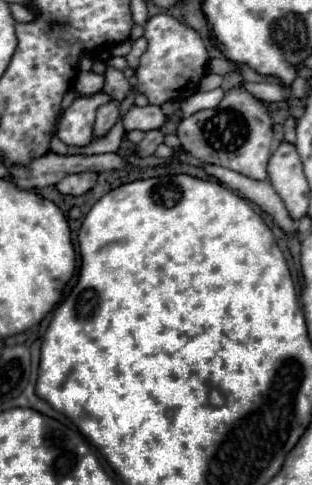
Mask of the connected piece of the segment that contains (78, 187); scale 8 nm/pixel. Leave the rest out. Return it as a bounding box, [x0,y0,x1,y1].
[56,172,96,196]

